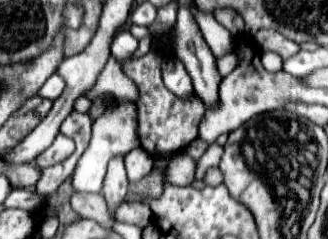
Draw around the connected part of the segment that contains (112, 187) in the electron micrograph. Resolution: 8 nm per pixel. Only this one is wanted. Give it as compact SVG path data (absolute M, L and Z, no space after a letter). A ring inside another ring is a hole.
M122 155L110 159L102 193L108 201L110 213L126 199L126 195L128 195L128 177L126 177L126 167L124 167L124 157Z

